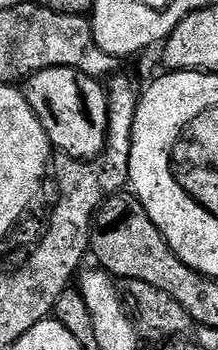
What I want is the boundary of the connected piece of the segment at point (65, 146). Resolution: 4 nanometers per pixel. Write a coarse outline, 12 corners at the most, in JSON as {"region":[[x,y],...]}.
{"region":[[71,68],[24,81],[28,106],[61,155],[106,148],[108,98]]}

